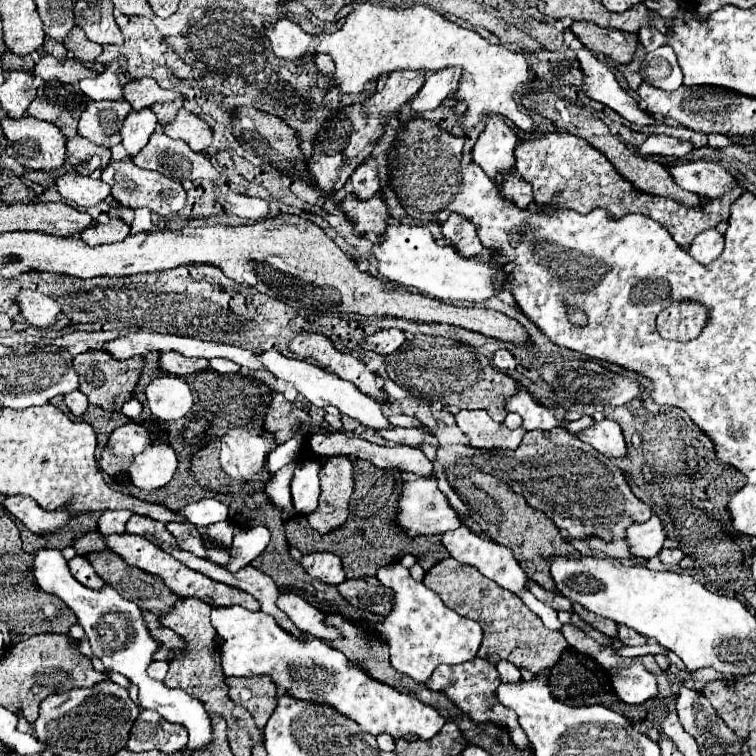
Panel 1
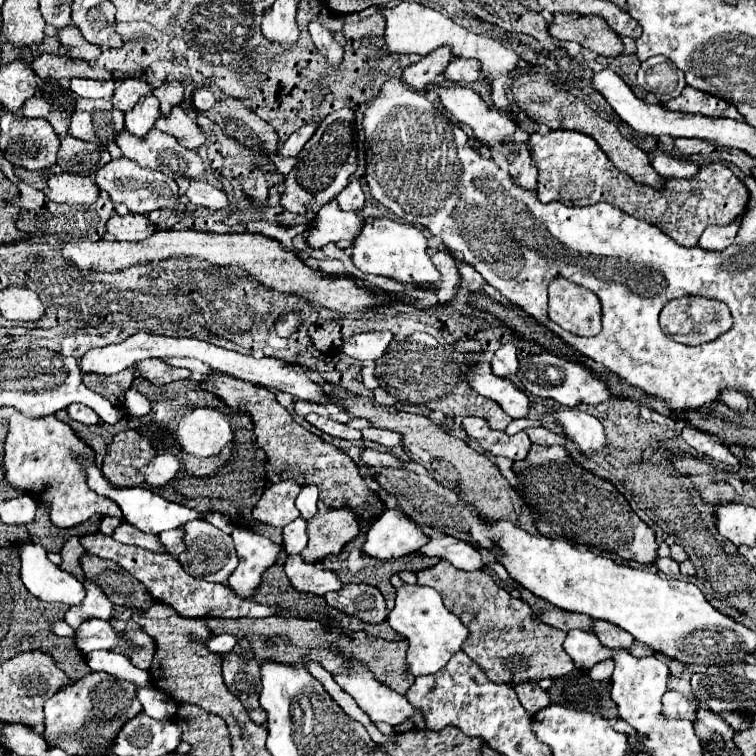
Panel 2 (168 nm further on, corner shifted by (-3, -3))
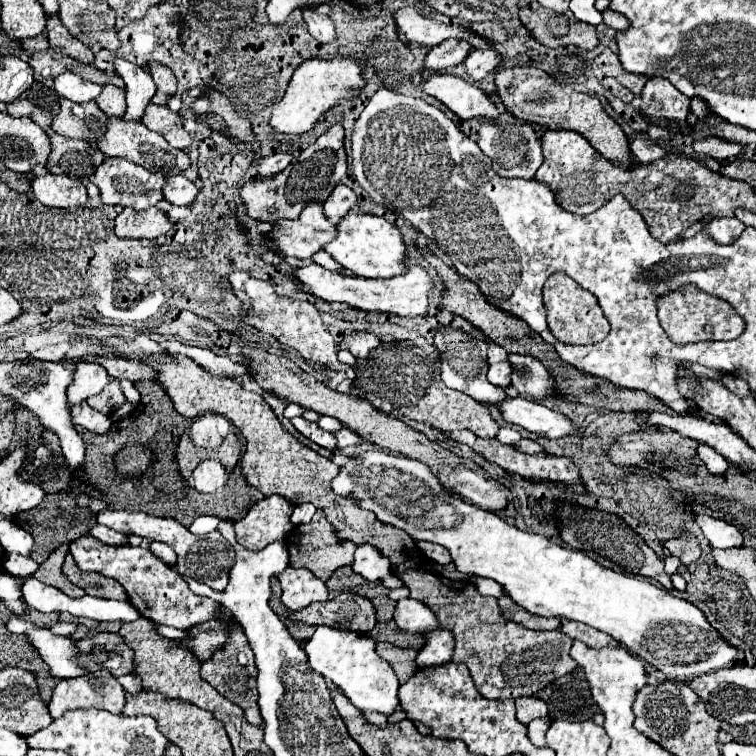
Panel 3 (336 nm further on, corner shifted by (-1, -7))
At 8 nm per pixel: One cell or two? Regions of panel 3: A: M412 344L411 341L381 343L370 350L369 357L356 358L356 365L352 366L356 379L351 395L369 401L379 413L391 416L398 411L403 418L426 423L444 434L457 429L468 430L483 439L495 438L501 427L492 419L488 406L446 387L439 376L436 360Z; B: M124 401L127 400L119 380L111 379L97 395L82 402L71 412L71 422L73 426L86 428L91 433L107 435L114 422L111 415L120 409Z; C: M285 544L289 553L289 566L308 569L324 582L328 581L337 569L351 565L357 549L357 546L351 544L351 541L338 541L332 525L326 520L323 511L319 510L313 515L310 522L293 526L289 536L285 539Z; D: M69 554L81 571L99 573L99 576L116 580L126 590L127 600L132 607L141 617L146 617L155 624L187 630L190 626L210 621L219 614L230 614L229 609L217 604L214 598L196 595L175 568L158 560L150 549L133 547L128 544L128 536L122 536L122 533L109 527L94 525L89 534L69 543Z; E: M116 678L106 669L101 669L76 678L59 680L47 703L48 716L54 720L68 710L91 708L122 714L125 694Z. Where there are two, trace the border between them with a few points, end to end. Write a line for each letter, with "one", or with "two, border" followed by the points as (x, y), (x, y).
A: one
B: two, border (84, 402), (90, 407), (110, 416)
C: one
D: two, border (89, 534), (106, 544), (127, 544)
E: one

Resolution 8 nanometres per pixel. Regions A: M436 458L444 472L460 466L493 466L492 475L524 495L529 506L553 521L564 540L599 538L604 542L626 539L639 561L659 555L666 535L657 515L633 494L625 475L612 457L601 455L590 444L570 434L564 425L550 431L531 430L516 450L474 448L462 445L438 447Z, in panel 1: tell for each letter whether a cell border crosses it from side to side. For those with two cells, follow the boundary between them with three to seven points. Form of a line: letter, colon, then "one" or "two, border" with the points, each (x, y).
A: two, border (651, 514), (647, 521), (631, 523), (626, 528), (626, 538)

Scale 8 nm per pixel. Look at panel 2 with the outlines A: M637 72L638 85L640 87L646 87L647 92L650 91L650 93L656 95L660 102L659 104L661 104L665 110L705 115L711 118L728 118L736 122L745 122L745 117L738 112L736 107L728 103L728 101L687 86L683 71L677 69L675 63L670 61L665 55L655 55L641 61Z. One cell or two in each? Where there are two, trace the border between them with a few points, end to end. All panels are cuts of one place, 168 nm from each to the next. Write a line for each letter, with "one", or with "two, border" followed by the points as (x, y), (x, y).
A: two, border (687, 86), (675, 97), (661, 104)

